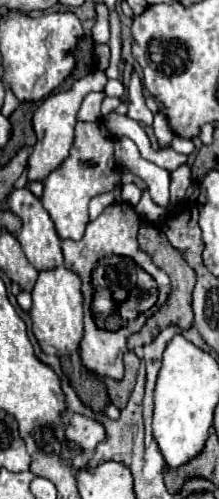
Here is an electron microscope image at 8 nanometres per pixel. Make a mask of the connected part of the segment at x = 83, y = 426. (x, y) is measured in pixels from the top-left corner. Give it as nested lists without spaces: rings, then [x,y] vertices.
[[[74,413],[70,417],[66,437],[80,443],[80,449],[84,451],[84,455],[92,455],[92,451],[104,439],[104,435],[106,435],[104,425],[98,419],[90,419],[80,413]]]

